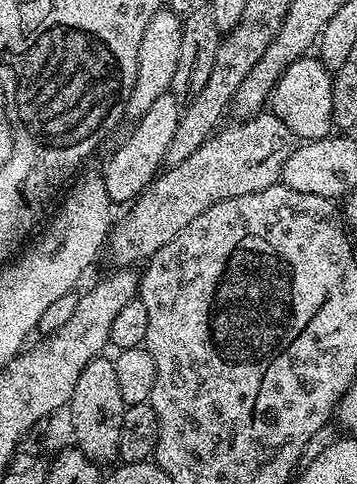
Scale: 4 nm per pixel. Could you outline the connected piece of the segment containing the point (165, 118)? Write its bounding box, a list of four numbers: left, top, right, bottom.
[103,92,182,204]

